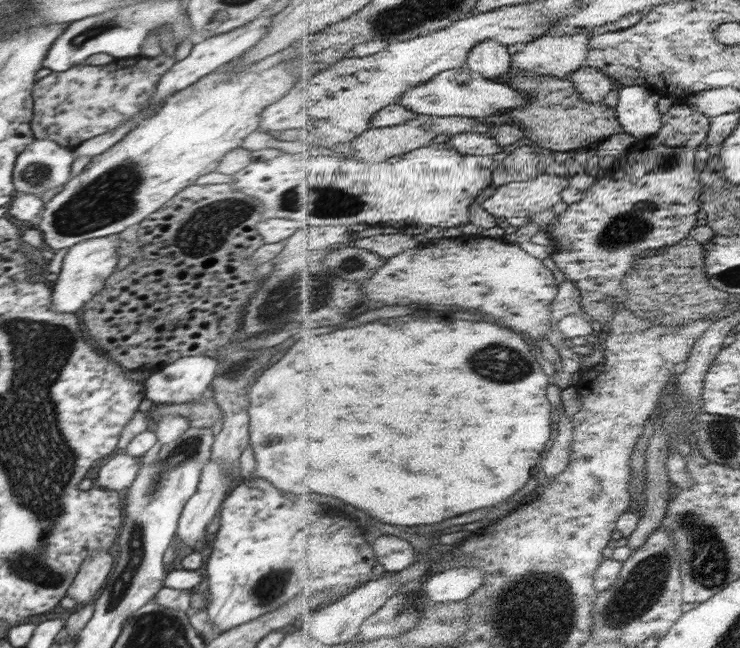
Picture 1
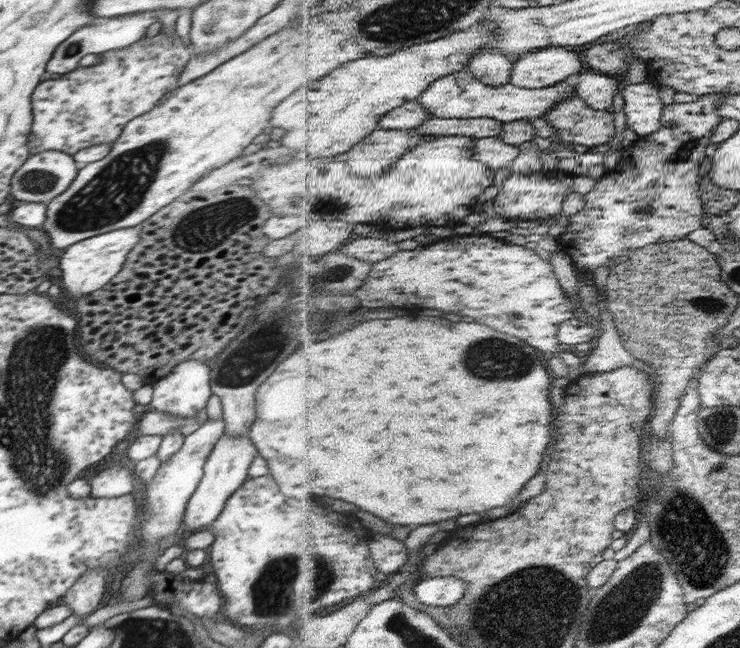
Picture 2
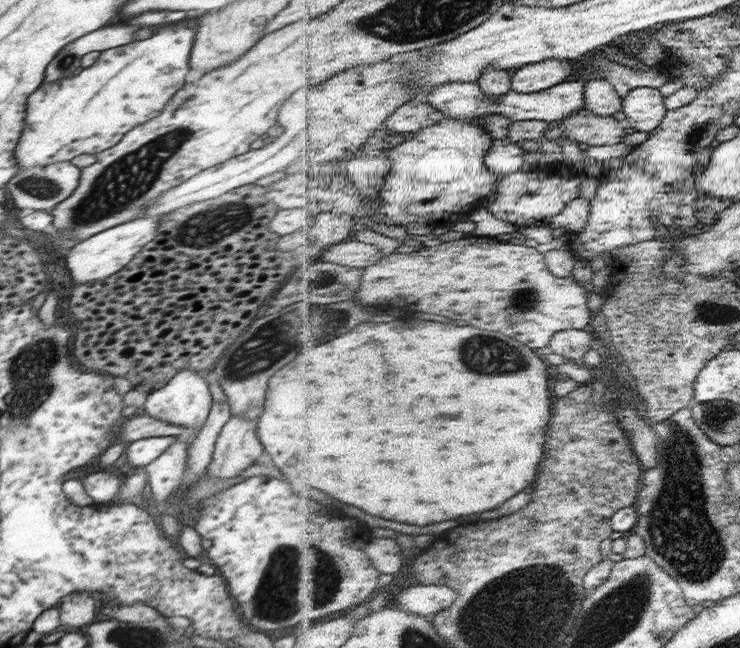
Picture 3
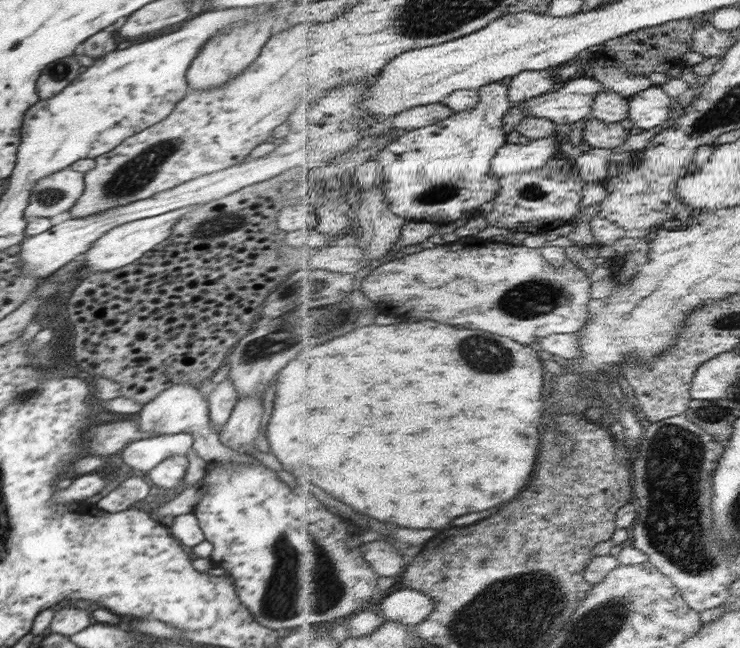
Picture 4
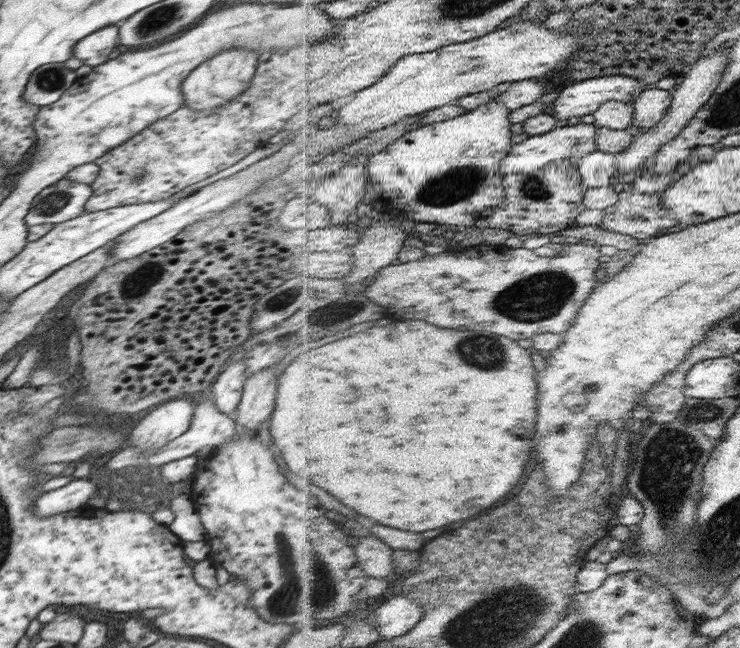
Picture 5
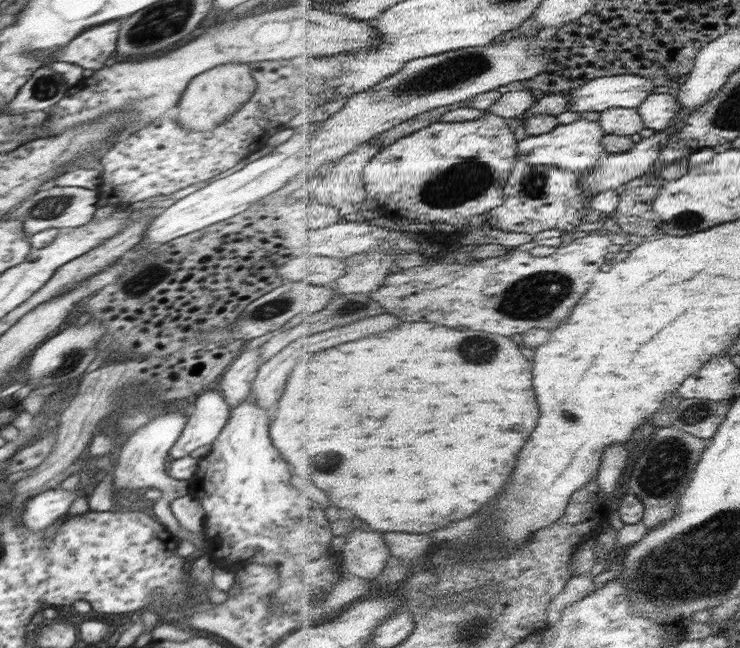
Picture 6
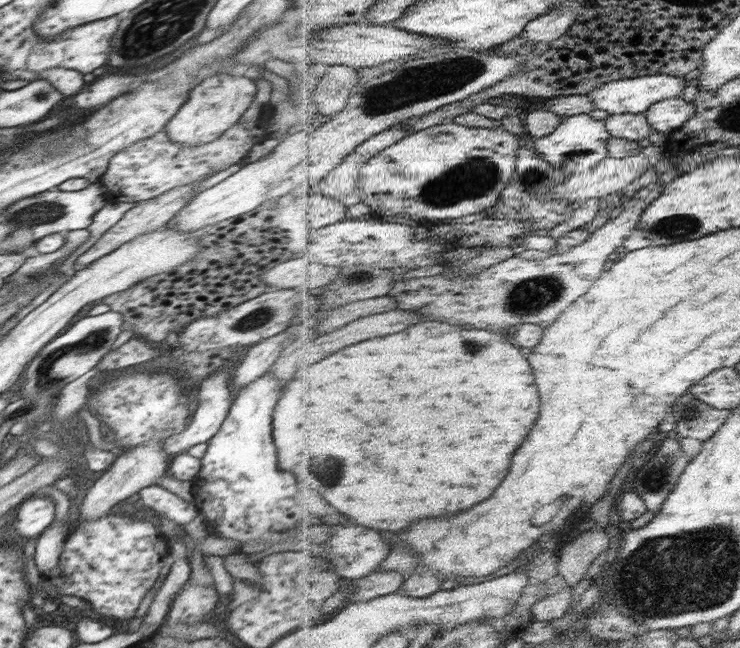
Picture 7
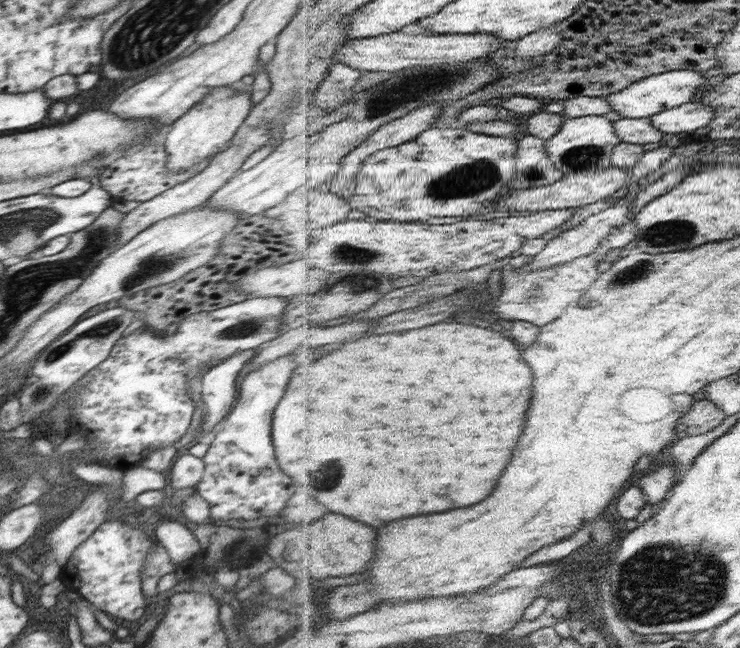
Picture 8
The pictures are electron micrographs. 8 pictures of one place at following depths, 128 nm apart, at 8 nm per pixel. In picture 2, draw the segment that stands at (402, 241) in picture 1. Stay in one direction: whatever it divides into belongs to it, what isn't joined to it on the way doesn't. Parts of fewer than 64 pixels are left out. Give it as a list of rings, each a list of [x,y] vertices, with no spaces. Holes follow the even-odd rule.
[[[361,237],[350,244],[344,245],[340,250],[348,255],[370,261],[374,264],[394,256],[402,251],[402,243],[392,242],[384,237]]]

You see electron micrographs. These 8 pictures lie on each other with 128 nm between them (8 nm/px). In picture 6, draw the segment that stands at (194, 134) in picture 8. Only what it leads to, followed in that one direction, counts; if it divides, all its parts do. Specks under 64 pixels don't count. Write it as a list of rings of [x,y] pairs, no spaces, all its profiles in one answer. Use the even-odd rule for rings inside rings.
[[[226,63],[192,77],[179,100],[178,123],[190,131],[209,131],[232,118],[256,91],[256,81],[250,72],[248,63]]]

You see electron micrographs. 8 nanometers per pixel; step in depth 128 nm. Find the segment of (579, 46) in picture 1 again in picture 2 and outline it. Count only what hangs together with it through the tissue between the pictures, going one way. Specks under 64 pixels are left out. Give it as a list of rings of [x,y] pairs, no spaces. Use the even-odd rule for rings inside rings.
[[[552,45],[528,52],[515,62],[512,83],[524,88],[546,88],[563,83],[584,68],[576,47]]]

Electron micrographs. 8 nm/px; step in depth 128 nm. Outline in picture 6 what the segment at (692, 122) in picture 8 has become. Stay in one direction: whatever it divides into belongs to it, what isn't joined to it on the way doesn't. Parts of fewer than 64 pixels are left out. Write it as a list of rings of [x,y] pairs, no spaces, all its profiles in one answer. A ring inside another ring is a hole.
[[[652,93],[649,99],[640,106],[647,128],[654,129],[656,132],[666,130],[670,124],[674,123],[678,113],[682,109],[682,104],[677,97],[677,93]]]

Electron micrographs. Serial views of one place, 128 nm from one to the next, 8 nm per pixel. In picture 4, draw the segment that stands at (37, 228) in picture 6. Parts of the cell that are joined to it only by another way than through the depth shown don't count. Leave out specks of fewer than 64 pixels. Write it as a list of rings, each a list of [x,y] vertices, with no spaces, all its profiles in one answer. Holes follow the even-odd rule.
[[[68,167],[37,180],[29,195],[26,218],[51,219],[62,212],[70,212],[70,207],[83,195],[84,176]]]

